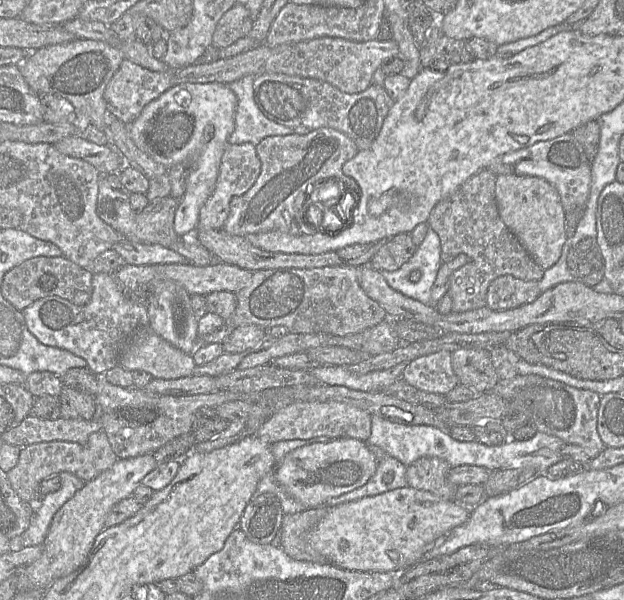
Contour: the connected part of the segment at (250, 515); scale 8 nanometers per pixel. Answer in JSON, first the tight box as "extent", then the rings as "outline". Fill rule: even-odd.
{"extent":[238,493,283,545],"outline":[[[263,493],[247,504],[238,527],[253,543],[281,545],[283,511],[273,493]]]}

